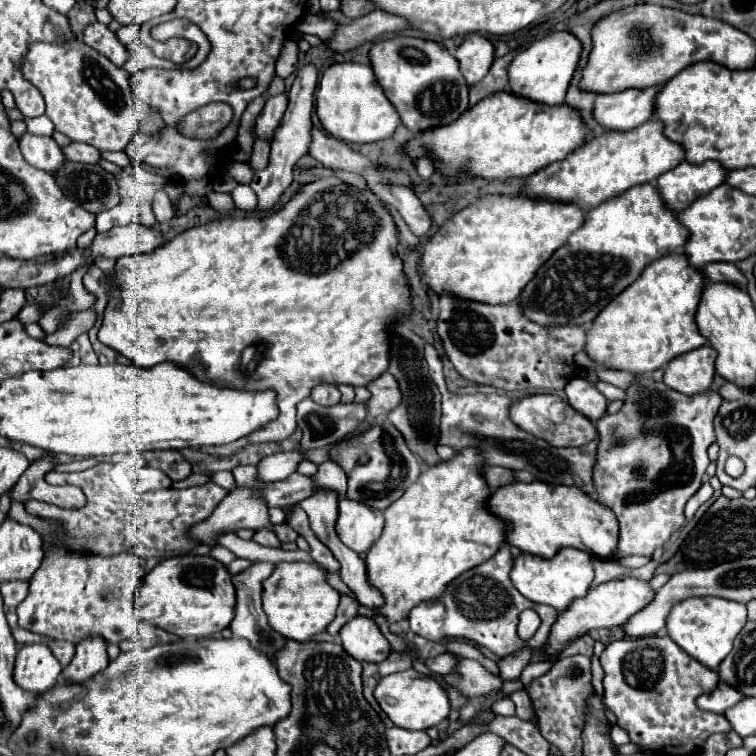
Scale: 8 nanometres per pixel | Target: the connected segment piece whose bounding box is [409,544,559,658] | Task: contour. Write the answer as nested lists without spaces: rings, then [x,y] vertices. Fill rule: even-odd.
[[[503,544],[493,558],[463,572],[453,582],[449,582],[449,586],[437,600],[427,600],[427,602],[417,604],[409,612],[411,630],[433,642],[439,642],[443,636],[465,636],[465,638],[485,646],[497,658],[507,656],[519,648],[531,648],[531,650],[543,648],[553,624],[557,622],[559,612],[551,606],[535,604],[535,602],[523,598],[519,594],[519,590],[515,590],[515,586],[509,580],[511,562],[513,562],[513,556],[509,552],[509,546]],[[525,608],[533,608],[541,618],[541,626],[539,626],[537,634],[529,640],[521,640],[517,634],[519,614]]]

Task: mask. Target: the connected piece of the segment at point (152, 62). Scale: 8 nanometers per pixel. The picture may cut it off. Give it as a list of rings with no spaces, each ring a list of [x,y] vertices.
[[[141,48],[129,56],[125,68],[129,70],[129,74],[135,74],[145,68],[173,68],[173,62],[157,58],[149,48]]]

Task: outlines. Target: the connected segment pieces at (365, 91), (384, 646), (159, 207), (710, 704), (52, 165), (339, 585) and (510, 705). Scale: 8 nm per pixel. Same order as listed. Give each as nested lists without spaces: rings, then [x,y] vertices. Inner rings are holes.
[[[341,62],[331,64],[317,86],[315,92],[315,112],[321,120],[321,126],[325,132],[329,132],[333,138],[345,140],[345,142],[377,142],[391,138],[399,124],[399,114],[391,106],[391,102],[385,98],[381,86],[377,84],[377,78],[367,64],[357,62]]]
[[[361,614],[341,628],[339,638],[347,654],[359,662],[381,662],[391,650],[389,640],[381,634],[375,620]]]
[[[157,190],[153,194],[153,200],[151,200],[151,208],[153,208],[153,214],[157,218],[157,222],[169,222],[173,218],[173,208],[171,208],[171,200],[169,196],[163,192],[163,190]]]
[[[719,682],[719,686],[697,698],[697,706],[705,712],[715,712],[715,714],[723,714],[727,708],[733,708],[739,700],[743,700],[743,696],[739,696],[739,690]]]
[[[27,132],[23,138],[19,138],[19,144],[25,160],[47,174],[55,176],[69,162],[63,148],[53,138],[39,138]]]
[[[327,572],[327,582],[341,594],[347,594],[348,596],[356,599],[355,594],[349,590],[338,574]]]
[[[505,697],[496,701],[492,705],[492,711],[496,715],[512,716],[515,715],[515,704],[510,697]]]

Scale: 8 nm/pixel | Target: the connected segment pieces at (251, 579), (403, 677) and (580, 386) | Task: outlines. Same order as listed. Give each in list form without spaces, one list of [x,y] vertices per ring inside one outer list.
[[[255,562],[241,574],[233,576],[233,586],[237,590],[237,608],[235,608],[235,618],[229,626],[235,636],[247,638],[255,648],[263,650],[267,656],[273,656],[273,652],[283,648],[283,642],[285,642],[285,638],[281,634],[275,634],[271,630],[271,626],[267,624],[267,616],[263,614],[263,608],[261,608],[261,582],[265,578],[269,578],[273,570],[275,570],[275,564],[271,564],[271,562]]]
[[[413,668],[397,672],[397,674],[383,676],[377,682],[377,688],[375,688],[373,696],[379,702],[381,710],[389,716],[389,720],[395,726],[405,728],[405,730],[425,730],[425,728],[437,726],[437,724],[447,720],[449,710],[451,710],[445,690],[433,678],[423,676]]]
[[[573,378],[571,382],[567,382],[565,394],[567,394],[569,404],[577,412],[585,414],[589,420],[597,422],[605,414],[605,408],[607,408],[605,396],[597,392],[597,388],[585,378]]]

